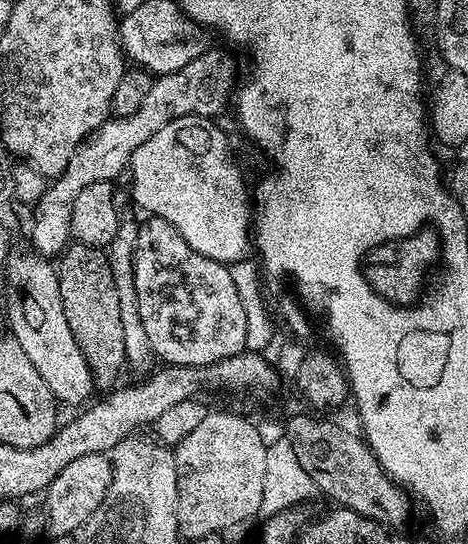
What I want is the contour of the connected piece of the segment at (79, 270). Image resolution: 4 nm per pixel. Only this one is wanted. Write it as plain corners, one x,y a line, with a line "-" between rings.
70,245
60,255
57,279
59,300
63,300
63,316
67,316
71,336
75,336
79,352
83,352
83,360
87,360
94,387
98,391
105,390
101,392
112,391
122,381
121,369
124,371
127,363
123,348
123,319
119,313
119,291
115,288
115,276
111,272
106,251
95,246

